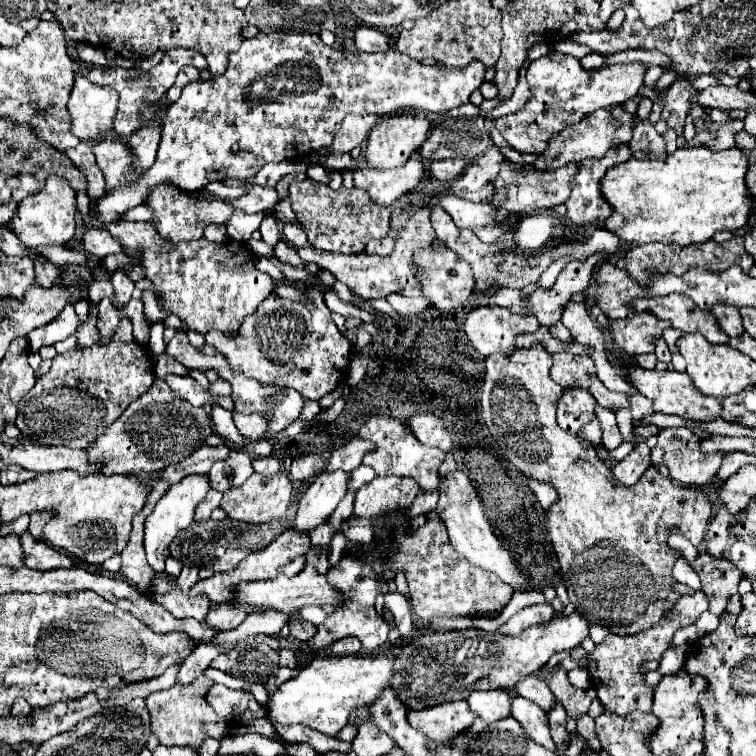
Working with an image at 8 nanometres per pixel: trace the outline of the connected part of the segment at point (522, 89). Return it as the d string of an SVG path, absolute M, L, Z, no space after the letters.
M526 60L524 66L520 68L520 78L518 78L518 86L516 86L516 90L514 90L514 96L512 96L508 102L504 102L504 104L500 104L498 108L494 108L492 112L488 112L488 114L486 114L488 118L500 118L500 116L504 116L504 114L516 112L518 108L522 108L522 106L526 104L526 100L532 98L532 92L530 92L530 88L528 88L528 82L526 82L526 76L524 76L528 64L530 64L530 62Z

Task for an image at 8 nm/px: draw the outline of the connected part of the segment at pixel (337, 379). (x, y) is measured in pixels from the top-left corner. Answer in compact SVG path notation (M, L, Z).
M308 286L306 298L300 300L300 302L282 300L276 294L270 294L256 308L254 314L246 316L246 320L242 322L242 328L238 330L236 338L226 338L220 332L210 332L210 334L206 334L206 342L214 344L214 348L218 348L230 360L230 364L238 364L238 368L242 368L242 372L246 372L246 376L256 378L260 384L272 382L272 384L290 386L304 400L320 400L322 396L332 392L338 384L342 384L346 380L348 364L350 364L350 358L352 358L352 344L346 338L346 334L342 334L336 328L332 314L324 304L322 290L316 288L316 286Z

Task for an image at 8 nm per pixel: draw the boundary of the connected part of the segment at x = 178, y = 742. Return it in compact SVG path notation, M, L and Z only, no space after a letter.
M188 684L188 686L172 686L170 690L162 690L156 692L154 696L148 698L148 712L150 712L150 720L152 720L152 732L158 736L160 744L168 744L168 746L194 746L196 752L200 748L200 744L206 738L224 738L228 736L228 728L230 722L222 720L202 698L202 694L206 692L206 686L200 688L200 684Z

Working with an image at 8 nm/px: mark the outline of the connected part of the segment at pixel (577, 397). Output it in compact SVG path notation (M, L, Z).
M570 390L564 392L558 402L558 424L566 428L570 434L578 434L584 424L596 418L596 400L586 390Z

